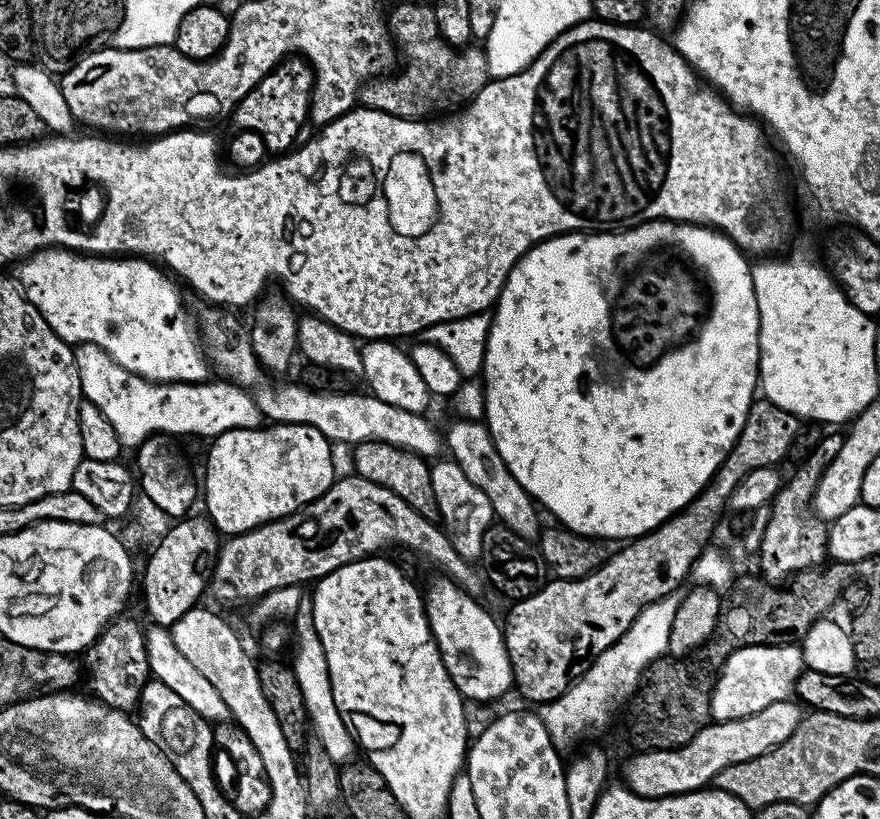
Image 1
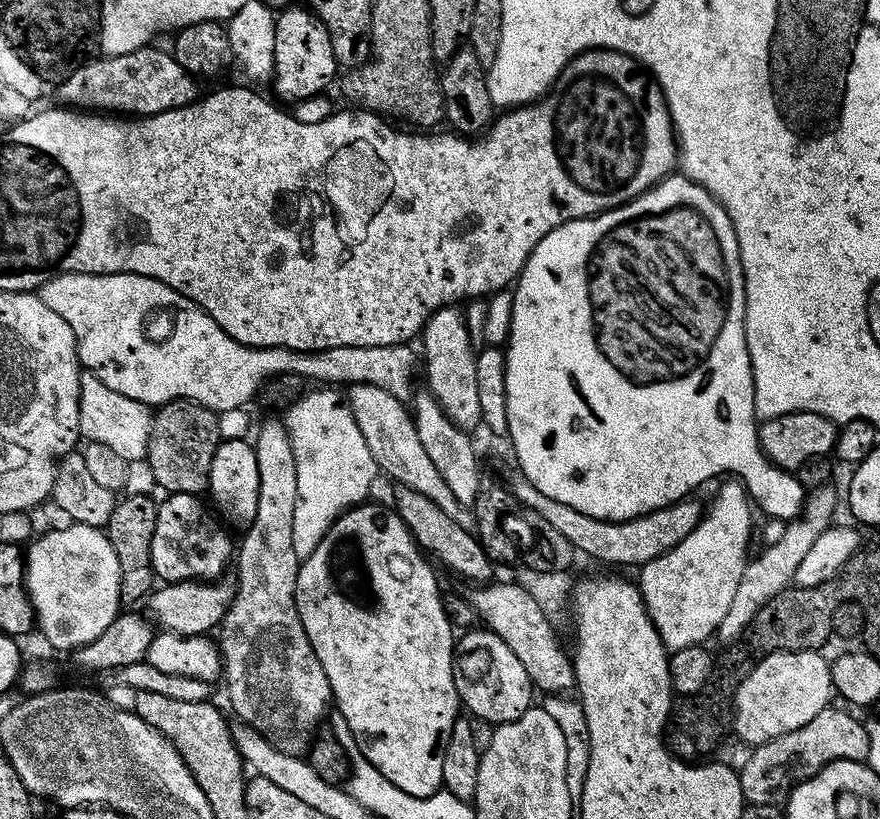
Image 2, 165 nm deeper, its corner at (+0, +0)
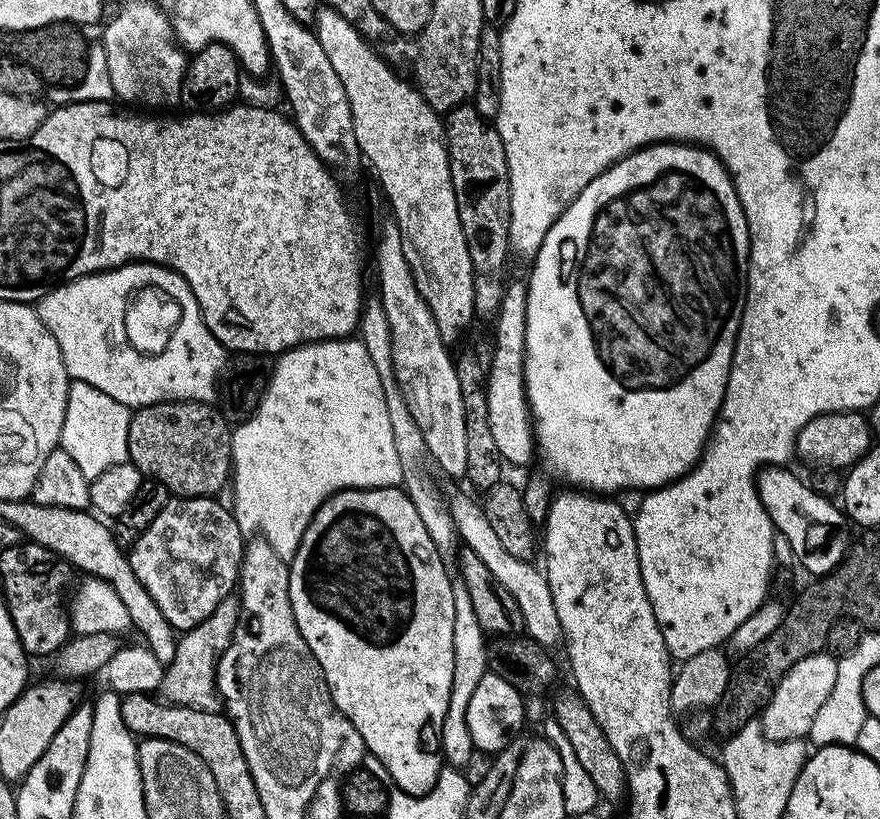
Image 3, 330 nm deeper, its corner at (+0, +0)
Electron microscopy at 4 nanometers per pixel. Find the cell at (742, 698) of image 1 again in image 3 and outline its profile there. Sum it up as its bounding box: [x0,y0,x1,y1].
[758,650,838,742]

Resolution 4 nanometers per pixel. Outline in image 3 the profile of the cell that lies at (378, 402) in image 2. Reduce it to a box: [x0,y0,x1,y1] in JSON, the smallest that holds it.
[448,492,562,649]

